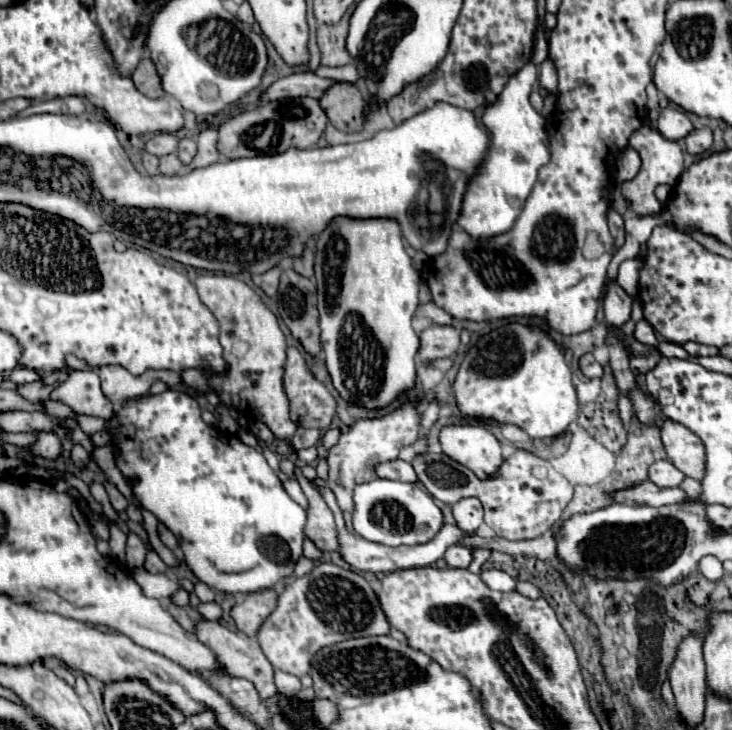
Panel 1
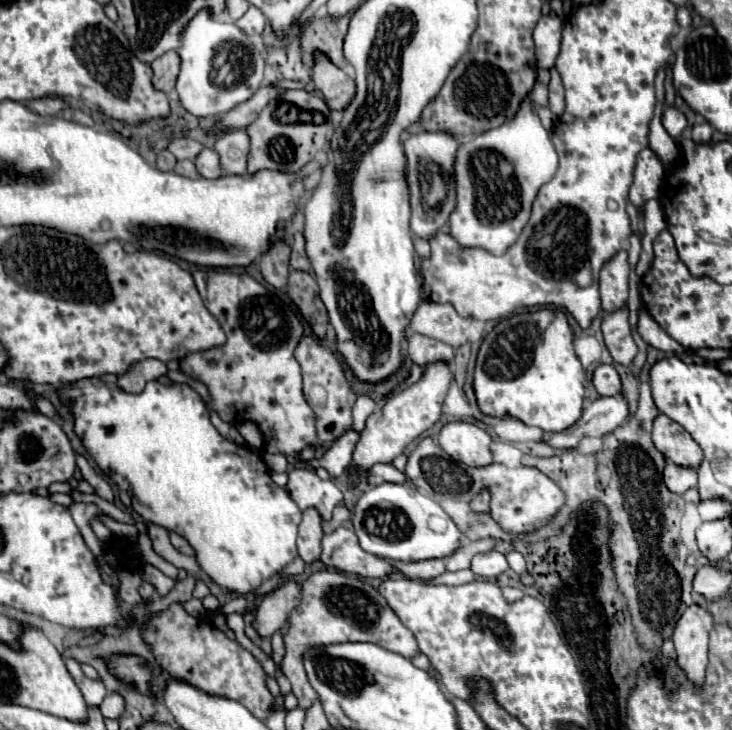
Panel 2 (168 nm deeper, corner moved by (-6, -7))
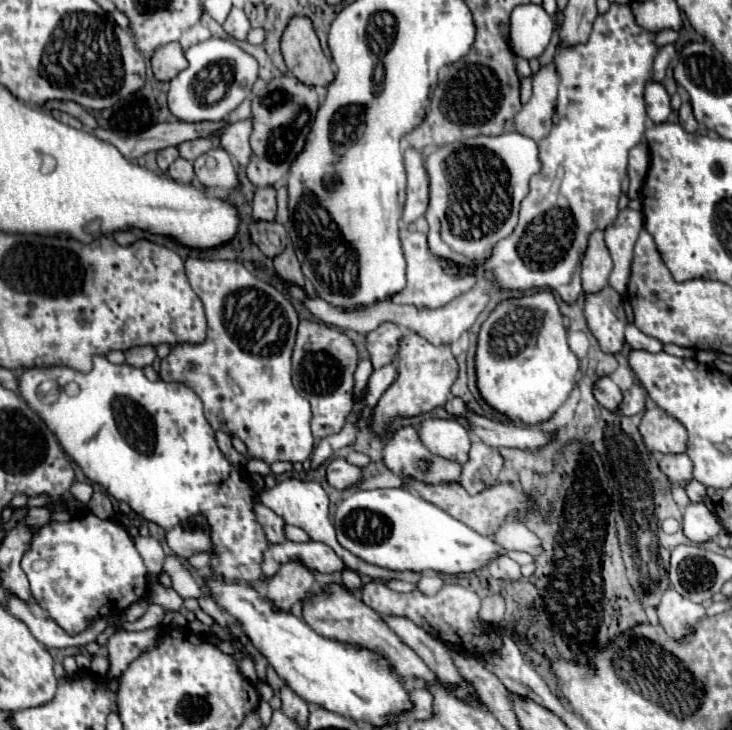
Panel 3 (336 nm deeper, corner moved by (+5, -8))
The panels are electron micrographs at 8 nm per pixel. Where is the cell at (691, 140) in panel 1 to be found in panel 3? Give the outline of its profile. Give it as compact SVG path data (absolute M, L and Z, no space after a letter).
M683 102L681 108L679 108L679 124L687 130L687 132L695 132L697 130L697 120L691 112L691 104L689 102Z

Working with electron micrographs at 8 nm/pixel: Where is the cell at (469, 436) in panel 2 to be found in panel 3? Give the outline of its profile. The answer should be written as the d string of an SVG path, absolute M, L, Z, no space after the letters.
M423 420L419 428L419 438L425 448L429 448L429 452L447 460L465 464L469 458L469 434L457 420Z

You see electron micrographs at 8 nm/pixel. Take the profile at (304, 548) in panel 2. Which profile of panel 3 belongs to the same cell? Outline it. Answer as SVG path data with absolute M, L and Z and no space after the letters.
M255 502L253 504L253 512L257 516L257 522L261 524L267 540L271 544L279 544L279 542L285 542L285 534L283 534L283 528L285 528L285 522L283 518L279 518L273 510L269 510L267 506L263 506L261 502Z

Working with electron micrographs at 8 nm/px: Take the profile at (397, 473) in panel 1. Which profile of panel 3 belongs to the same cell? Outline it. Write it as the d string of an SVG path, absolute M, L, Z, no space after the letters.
M331 460L327 466L327 482L329 486L337 488L337 490L345 490L349 486L353 486L359 478L361 478L361 470L345 460Z

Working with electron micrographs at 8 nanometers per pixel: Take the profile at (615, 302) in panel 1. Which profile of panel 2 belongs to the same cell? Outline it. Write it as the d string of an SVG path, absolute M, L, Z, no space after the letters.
M622 249L600 271L600 297L602 297L602 309L606 313L626 307L628 275L630 275L628 253Z

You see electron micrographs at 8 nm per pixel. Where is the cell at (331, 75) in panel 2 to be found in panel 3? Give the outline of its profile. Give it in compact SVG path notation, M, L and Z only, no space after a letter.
M293 16L281 36L281 52L293 76L307 86L327 86L335 74L307 16Z

